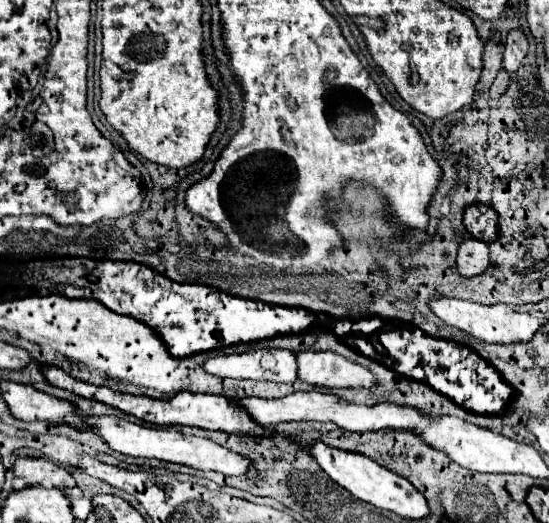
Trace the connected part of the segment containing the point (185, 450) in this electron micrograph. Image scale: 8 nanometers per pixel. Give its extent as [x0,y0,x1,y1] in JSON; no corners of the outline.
[86,417,254,475]

